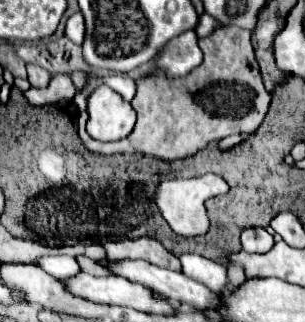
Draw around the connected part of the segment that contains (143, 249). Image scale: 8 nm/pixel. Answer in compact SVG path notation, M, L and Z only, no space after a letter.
M141 237L141 239L123 239L111 241L105 245L107 259L145 259L153 265L181 271L181 261L177 255L169 253L157 239Z

